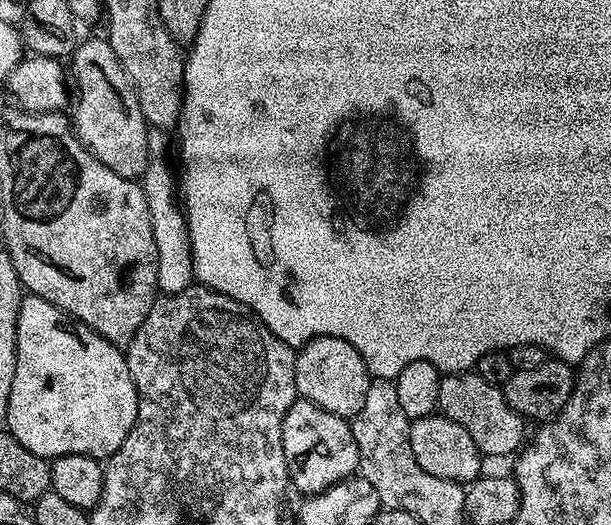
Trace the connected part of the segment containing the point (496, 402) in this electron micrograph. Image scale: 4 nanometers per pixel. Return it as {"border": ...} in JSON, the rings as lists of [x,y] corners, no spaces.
{"border":[[[474,370],[443,375],[438,412],[452,418],[452,422],[460,422],[460,426],[472,434],[472,442],[476,442],[478,451],[486,458],[513,457],[523,447],[528,436],[527,421],[504,398],[501,387],[492,382],[484,382],[484,378],[480,378]]]}

